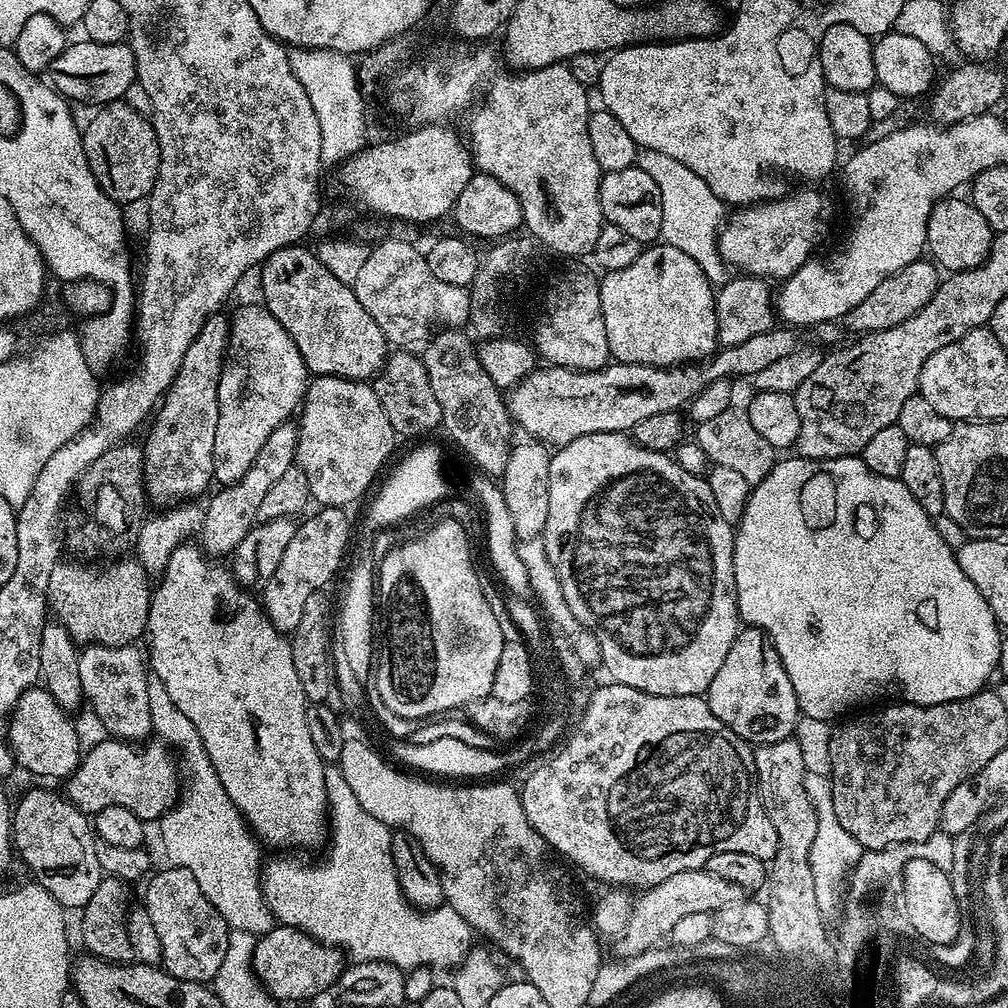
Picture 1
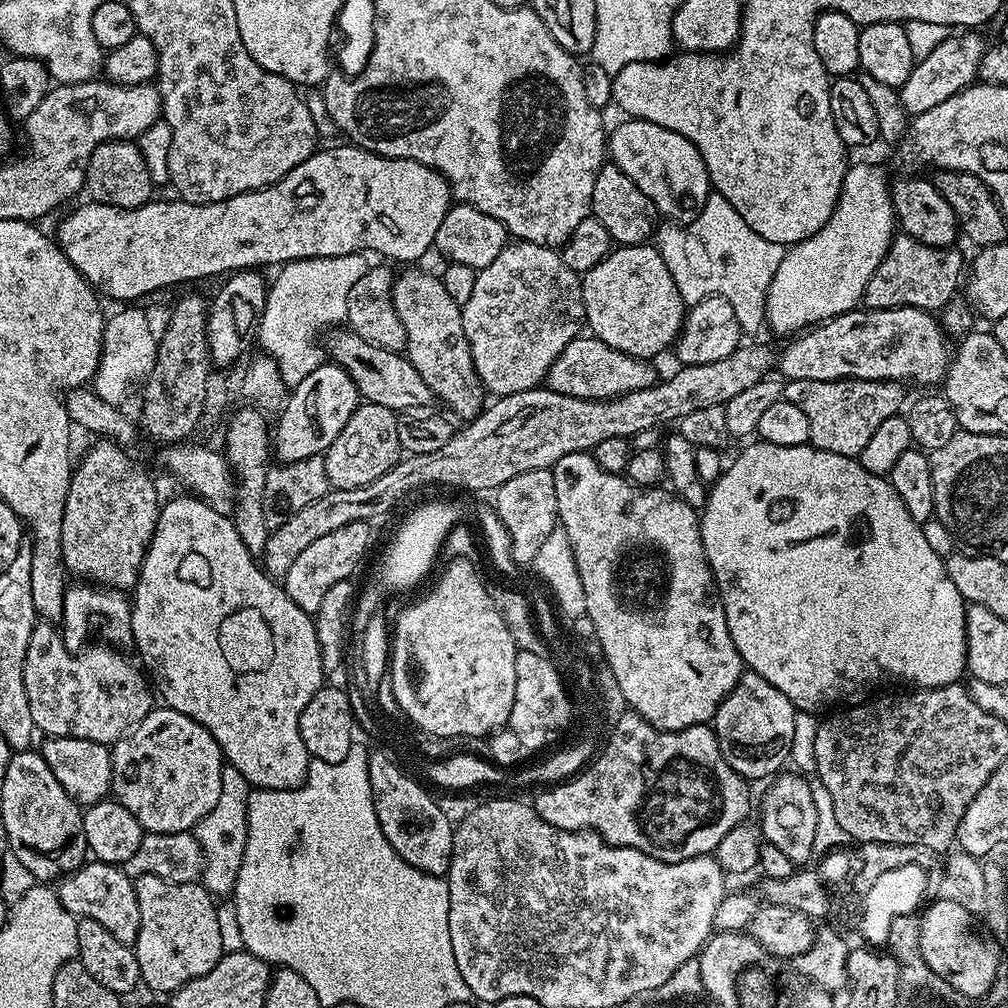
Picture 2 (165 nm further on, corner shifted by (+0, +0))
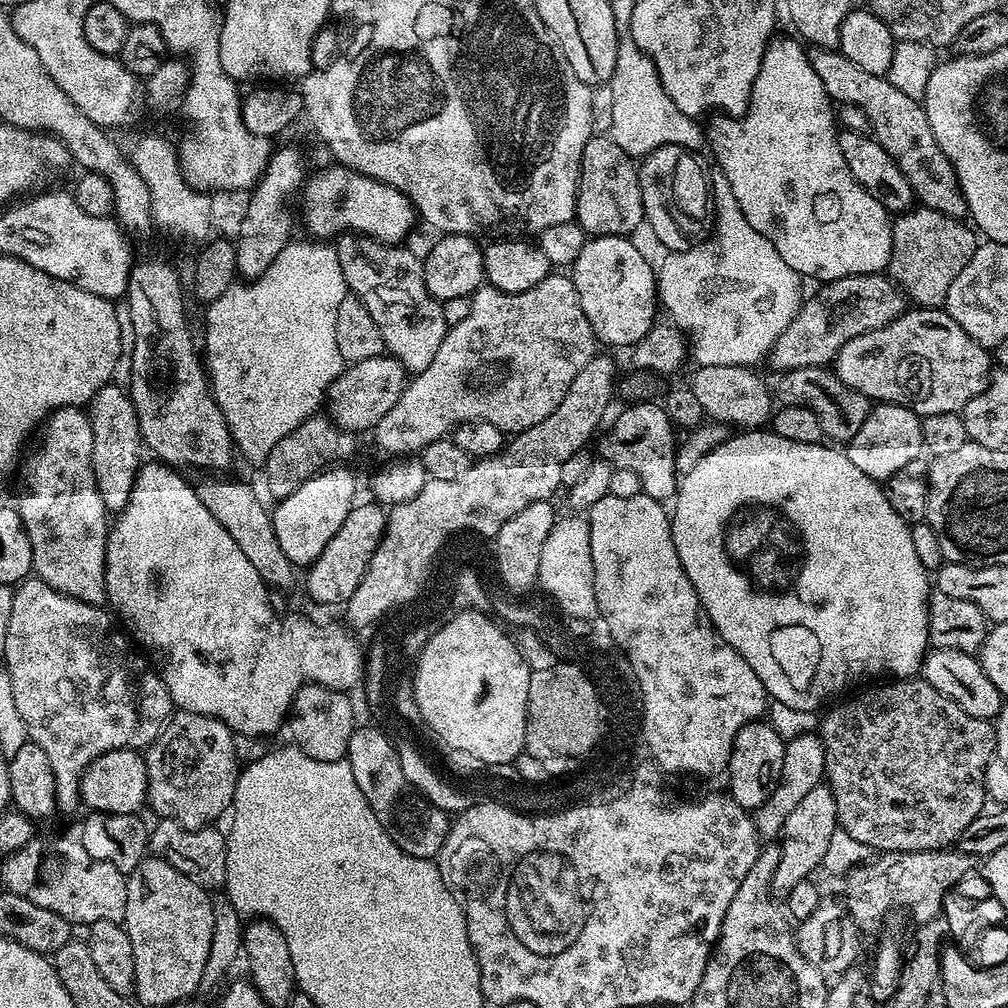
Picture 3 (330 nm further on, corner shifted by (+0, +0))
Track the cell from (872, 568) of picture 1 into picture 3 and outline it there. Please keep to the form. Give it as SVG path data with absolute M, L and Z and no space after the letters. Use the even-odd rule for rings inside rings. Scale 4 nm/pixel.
M744 430L738 434L732 434L727 443L718 446L714 450L710 450L706 454L704 460L698 462L698 466L691 470L688 476L683 477L679 481L678 491L674 497L674 505L670 512L672 522L672 537L674 538L674 546L678 558L682 562L682 566L686 570L686 578L690 578L690 582L694 586L694 590L698 594L698 598L702 602L702 606L706 610L706 614L712 619L712 625L718 630L718 634L724 641L730 645L738 654L742 654L742 658L746 658L746 662L750 662L750 670L754 670L754 674L758 674L758 678L762 682L762 686L767 690L769 697L775 703L785 704L786 706L794 706L794 710L806 710L807 712L816 712L819 704L827 705L831 696L836 696L843 690L847 684L852 684L855 680L864 680L867 676L880 676L883 672L889 672L892 678L912 678L917 675L924 667L924 658L930 651L930 637L928 634L928 604L930 601L930 573L922 566L921 559L914 551L914 538L912 537L912 529L902 518L898 518L898 514L890 506L890 498L886 498L881 483L877 480L864 476L862 470L858 470L858 466L854 466L854 462L850 462L847 451L838 449L836 446L829 446L827 443L803 444L802 442L790 442L790 438L782 438L778 433L769 431L768 436L760 436L764 434L753 434L751 431Z

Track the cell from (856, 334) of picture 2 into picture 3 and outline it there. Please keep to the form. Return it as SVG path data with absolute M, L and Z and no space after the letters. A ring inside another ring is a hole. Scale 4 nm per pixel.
M916 306L878 330L850 338L836 355L834 371L844 385L867 396L869 401L901 404L923 418L930 414L963 413L970 398L978 398L986 390L994 371L994 356L985 345L970 338L944 308Z

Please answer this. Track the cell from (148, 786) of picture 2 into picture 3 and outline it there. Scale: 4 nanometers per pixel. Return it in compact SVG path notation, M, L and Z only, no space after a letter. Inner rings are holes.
M177 711L164 726L159 738L149 744L144 756L144 764L148 768L147 807L157 812L157 817L173 819L184 828L199 829L215 825L220 815L227 813L232 807L238 763L236 764L236 744L231 728L220 720L202 714Z

